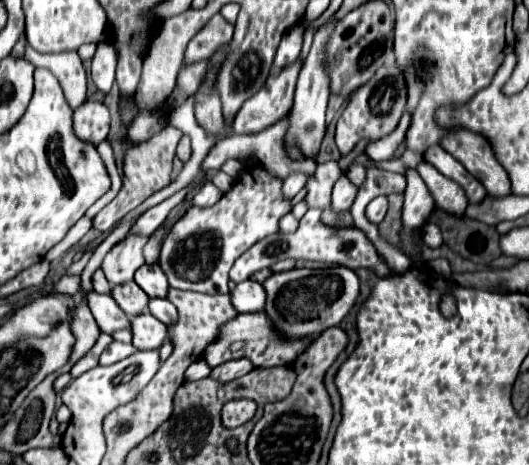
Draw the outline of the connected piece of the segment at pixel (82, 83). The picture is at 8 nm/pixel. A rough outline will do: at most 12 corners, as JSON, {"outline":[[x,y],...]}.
{"outline":[[78,52],[38,54],[24,58],[48,68],[72,108],[86,100],[86,70]]}

